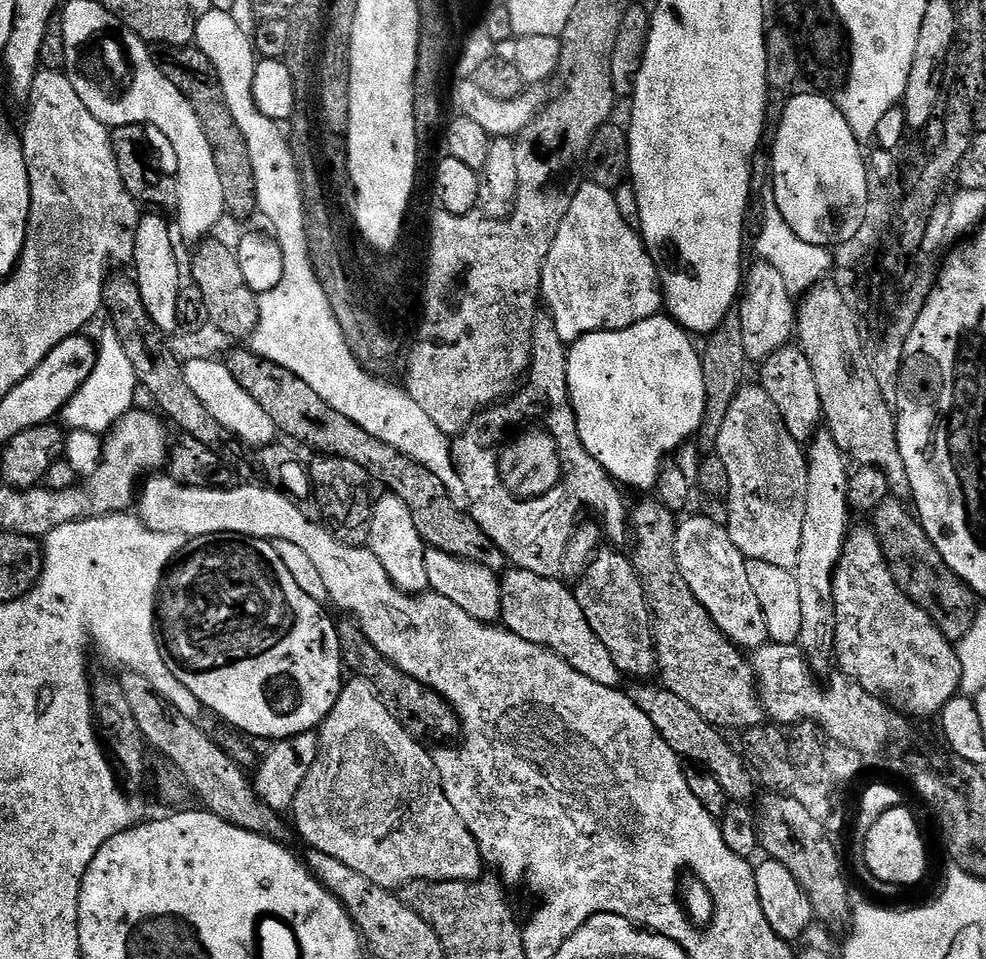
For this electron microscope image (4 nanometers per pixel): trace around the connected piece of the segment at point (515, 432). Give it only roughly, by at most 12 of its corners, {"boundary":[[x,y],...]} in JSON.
{"boundary":[[537,315],[526,379],[451,441],[467,511],[561,575],[583,508],[630,508],[578,438],[568,348]]}

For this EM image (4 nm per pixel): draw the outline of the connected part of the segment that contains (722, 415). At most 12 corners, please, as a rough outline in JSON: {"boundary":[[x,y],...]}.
{"boundary":[[728,312],[702,350],[701,453],[716,451],[745,385],[741,314]]}

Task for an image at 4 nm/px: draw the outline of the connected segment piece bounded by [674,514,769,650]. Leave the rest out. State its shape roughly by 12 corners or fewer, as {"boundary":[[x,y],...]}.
{"boundary":[[681,519],[686,586],[741,650],[769,643],[766,618],[727,527]]}

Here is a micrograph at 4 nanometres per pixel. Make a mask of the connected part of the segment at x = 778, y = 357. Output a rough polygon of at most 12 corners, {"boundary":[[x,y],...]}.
{"boundary":[[795,343],[760,365],[786,430],[808,442],[824,411],[810,358]]}

